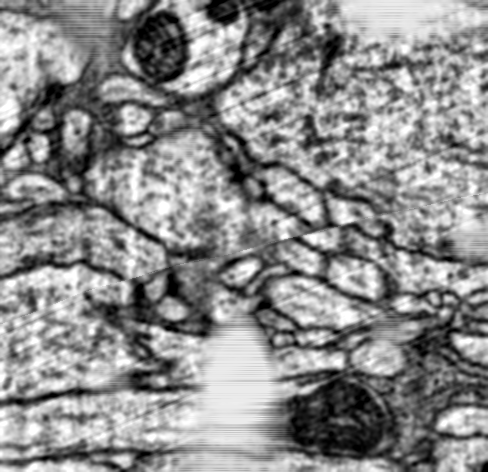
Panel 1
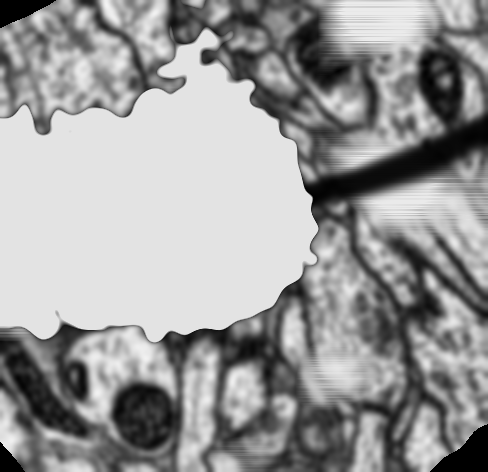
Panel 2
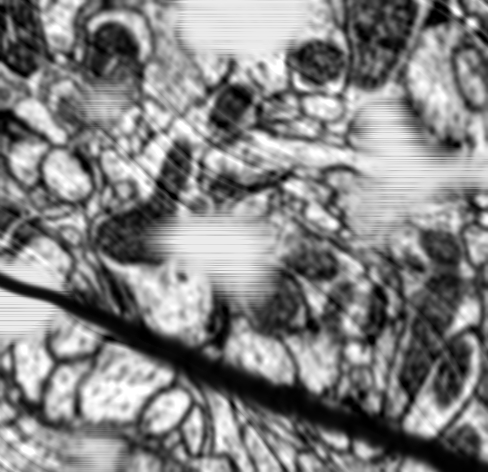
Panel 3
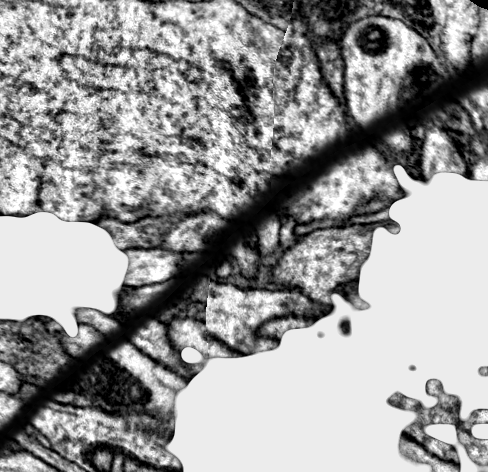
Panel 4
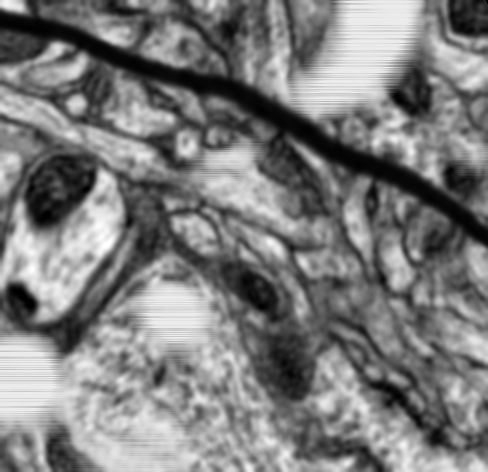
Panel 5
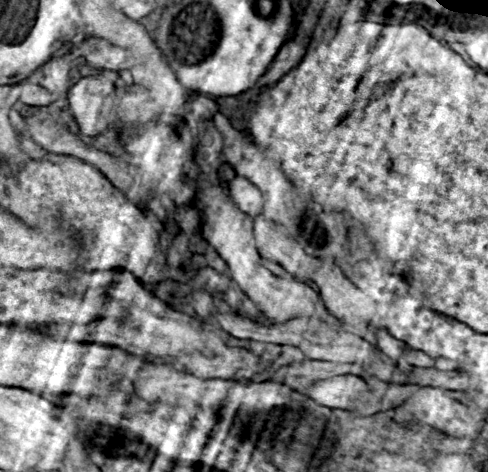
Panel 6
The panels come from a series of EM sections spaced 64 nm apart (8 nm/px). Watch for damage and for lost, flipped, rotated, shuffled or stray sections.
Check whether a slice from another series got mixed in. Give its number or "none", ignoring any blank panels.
3

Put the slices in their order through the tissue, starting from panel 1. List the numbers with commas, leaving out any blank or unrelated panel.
1, 4, 6, 2, 5

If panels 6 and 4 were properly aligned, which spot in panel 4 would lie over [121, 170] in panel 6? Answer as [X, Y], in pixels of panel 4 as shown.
[374, 206]

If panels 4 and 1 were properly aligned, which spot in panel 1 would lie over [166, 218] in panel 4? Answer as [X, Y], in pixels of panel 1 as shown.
[379, 206]

